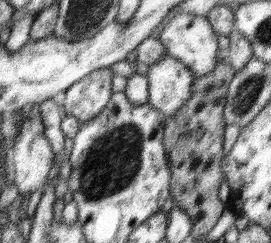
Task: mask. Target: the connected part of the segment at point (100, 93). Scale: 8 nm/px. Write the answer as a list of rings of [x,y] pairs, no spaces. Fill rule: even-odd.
[[[99,68],[78,80],[65,91],[64,110],[80,124],[93,120],[106,107],[110,96],[113,74],[109,68]]]

